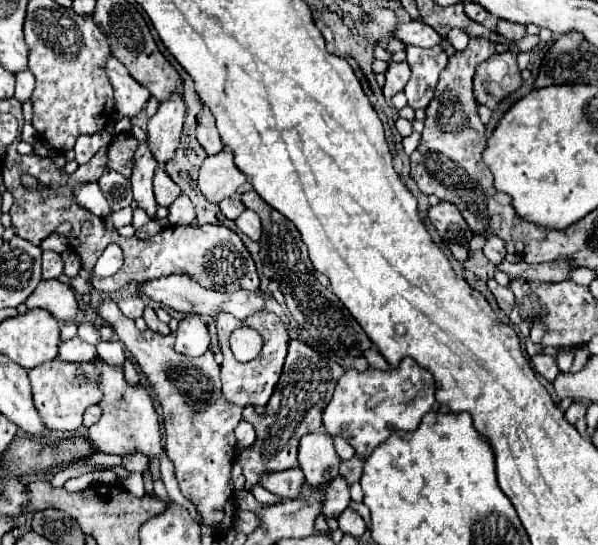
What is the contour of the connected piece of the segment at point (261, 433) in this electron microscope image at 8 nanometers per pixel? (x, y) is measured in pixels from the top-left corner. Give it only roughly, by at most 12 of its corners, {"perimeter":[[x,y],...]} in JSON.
{"perimeter":[[289,340],[265,408],[243,410],[257,440],[237,462],[247,492],[299,466],[345,370]]}

